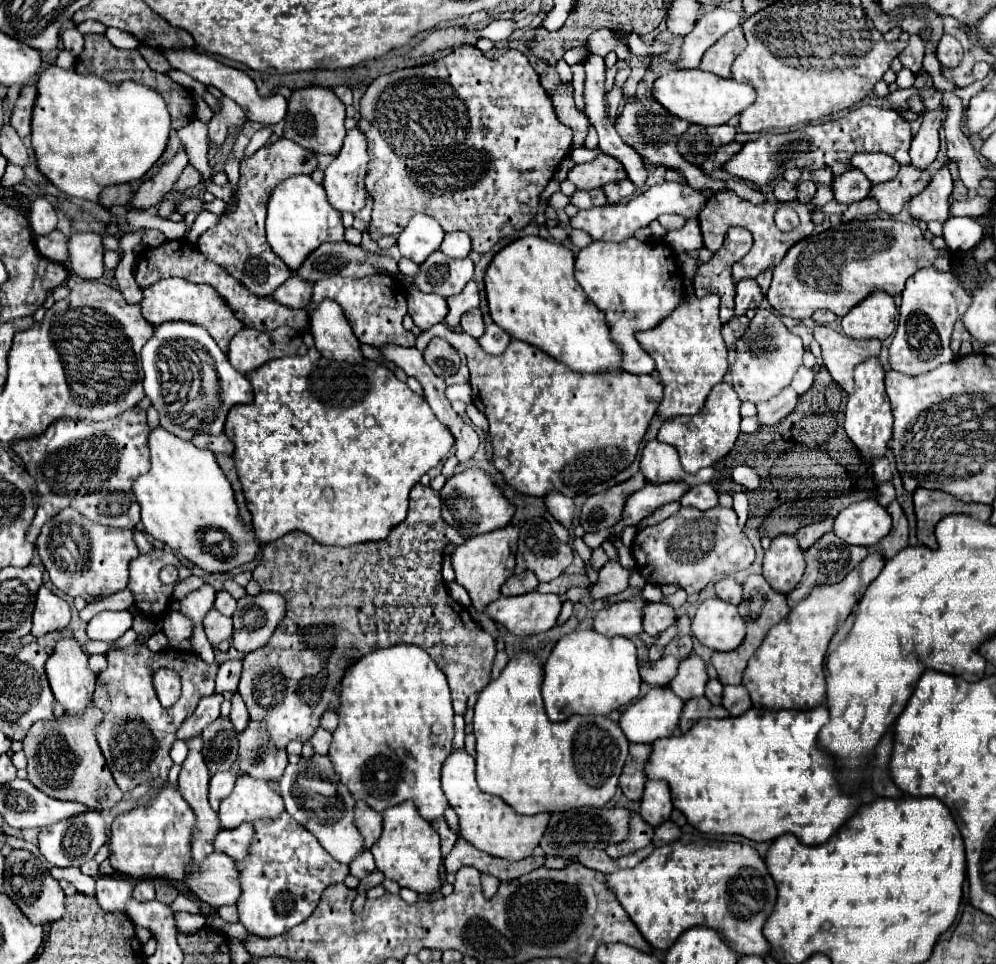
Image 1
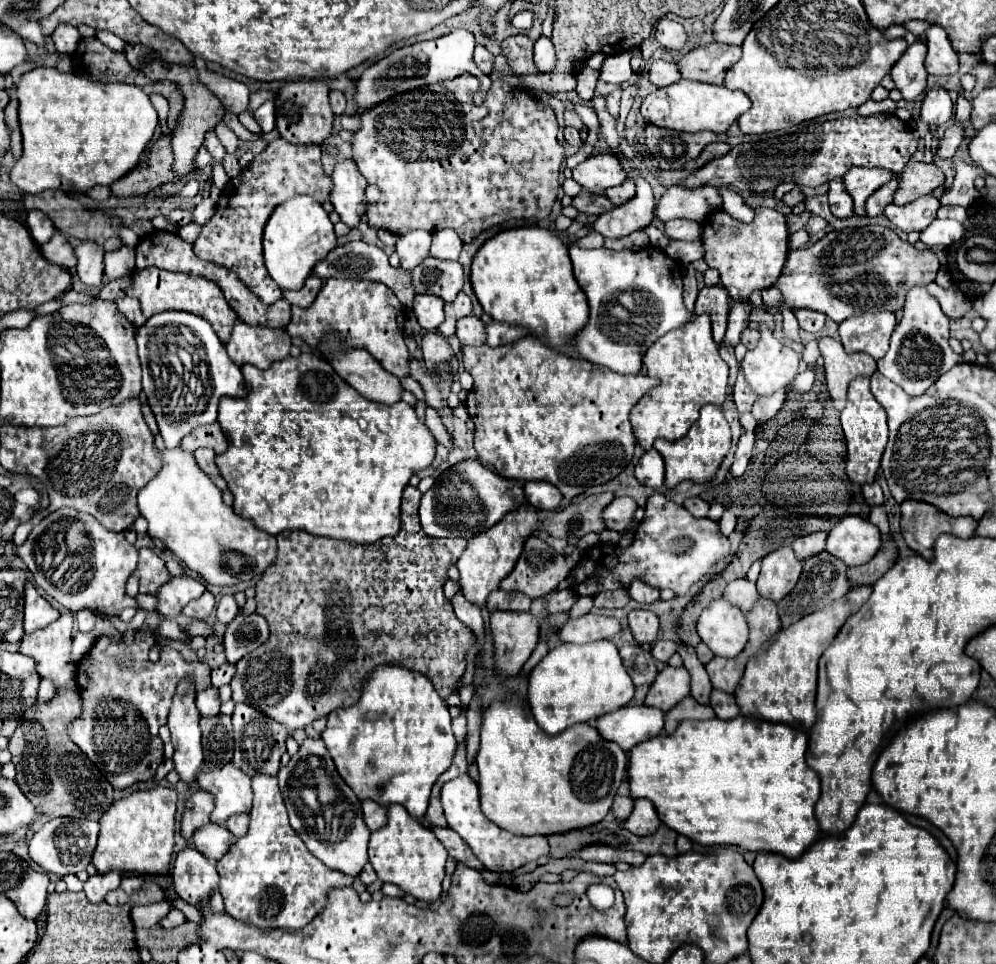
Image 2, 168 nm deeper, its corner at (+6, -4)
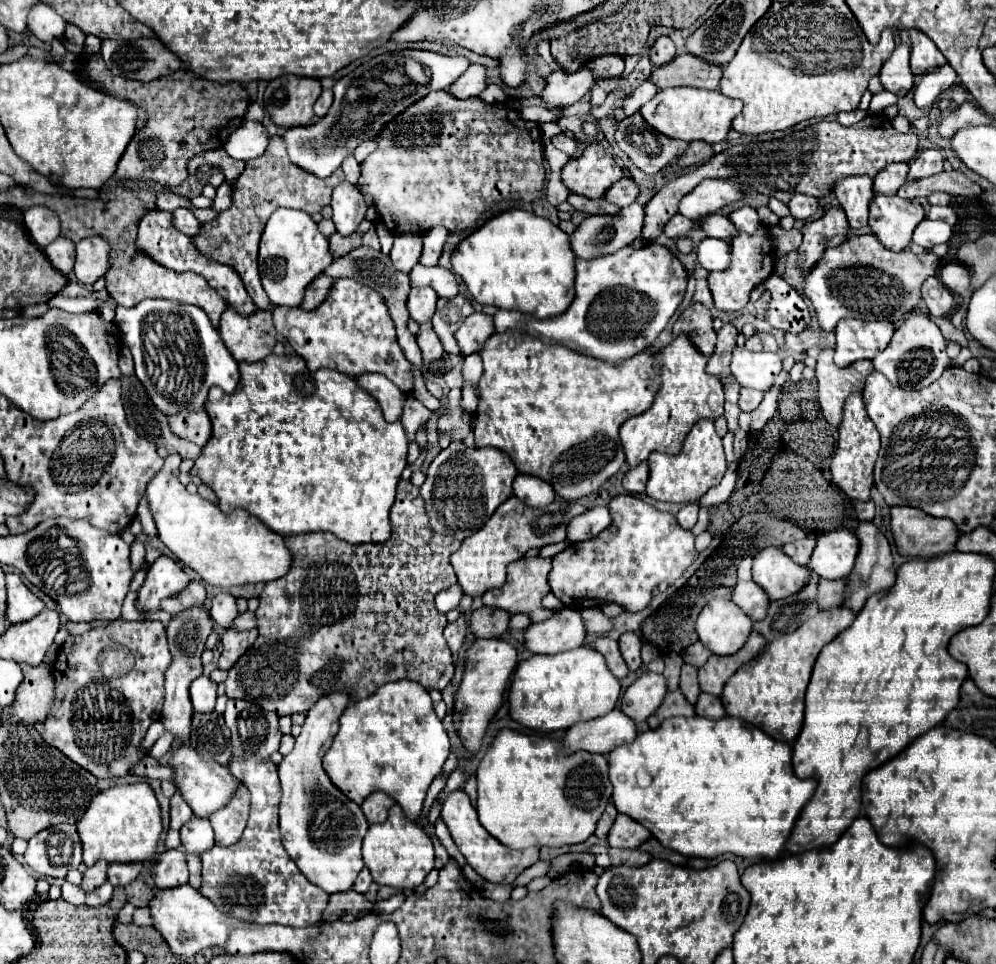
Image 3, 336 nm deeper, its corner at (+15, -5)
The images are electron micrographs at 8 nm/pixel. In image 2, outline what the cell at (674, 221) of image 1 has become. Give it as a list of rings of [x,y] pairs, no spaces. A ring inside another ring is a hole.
[[[672,219],[666,221],[664,233],[670,239],[680,239],[680,241],[700,241],[702,237],[702,225],[690,219]]]

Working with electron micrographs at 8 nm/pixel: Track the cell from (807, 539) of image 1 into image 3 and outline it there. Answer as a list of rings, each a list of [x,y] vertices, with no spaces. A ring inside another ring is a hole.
[[[807,536],[803,540],[795,540],[795,542],[789,542],[783,546],[783,552],[793,560],[797,562],[799,566],[807,566],[809,564],[809,558],[813,554],[813,548],[815,548],[815,538],[813,536]]]

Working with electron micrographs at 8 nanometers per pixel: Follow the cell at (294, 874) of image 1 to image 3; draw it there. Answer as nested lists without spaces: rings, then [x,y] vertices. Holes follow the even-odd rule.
[[[253,756],[247,760],[231,758],[229,770],[251,792],[249,822],[237,844],[229,848],[213,846],[201,854],[203,884],[199,892],[209,898],[221,912],[255,924],[283,924],[299,928],[321,922],[329,894],[325,894],[319,886],[311,884],[301,874],[279,838],[277,808],[281,790],[277,766],[271,760]]]

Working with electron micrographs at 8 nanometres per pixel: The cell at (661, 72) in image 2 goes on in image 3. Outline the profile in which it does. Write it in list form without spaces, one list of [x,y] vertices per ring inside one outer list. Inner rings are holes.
[[[645,80],[645,82],[643,82],[641,86],[637,86],[635,92],[623,102],[623,110],[625,110],[625,114],[627,114],[627,116],[635,114],[635,112],[637,112],[647,100],[651,100],[657,92],[659,92],[659,88],[653,86],[653,82]]]

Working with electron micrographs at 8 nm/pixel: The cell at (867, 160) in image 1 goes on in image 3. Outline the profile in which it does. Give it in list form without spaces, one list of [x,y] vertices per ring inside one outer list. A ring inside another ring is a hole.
[[[845,176],[837,186],[833,186],[833,194],[847,212],[851,228],[863,228],[867,224],[869,202],[873,198],[871,188],[873,180],[869,176]]]

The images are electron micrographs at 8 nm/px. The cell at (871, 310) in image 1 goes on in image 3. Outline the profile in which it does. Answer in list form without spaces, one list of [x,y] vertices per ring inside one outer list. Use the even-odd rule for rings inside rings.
[[[841,320],[835,328],[835,364],[849,366],[855,360],[873,360],[891,340],[895,326],[887,320]]]

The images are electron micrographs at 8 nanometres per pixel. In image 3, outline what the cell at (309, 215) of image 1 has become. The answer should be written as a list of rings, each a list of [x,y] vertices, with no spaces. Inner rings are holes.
[[[277,208],[271,214],[259,242],[259,274],[273,306],[299,306],[305,286],[319,276],[331,260],[329,242],[307,212]]]

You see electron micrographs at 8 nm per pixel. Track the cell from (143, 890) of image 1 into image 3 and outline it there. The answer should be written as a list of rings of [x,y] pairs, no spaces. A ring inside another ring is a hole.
[[[109,864],[107,878],[113,886],[127,886],[131,884],[141,872],[141,864]]]

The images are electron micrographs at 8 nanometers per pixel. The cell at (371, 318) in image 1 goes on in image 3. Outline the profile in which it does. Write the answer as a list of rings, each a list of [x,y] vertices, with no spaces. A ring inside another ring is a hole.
[[[339,278],[333,282],[325,304],[315,310],[305,312],[301,308],[275,306],[271,312],[277,332],[289,340],[293,350],[307,362],[309,370],[331,368],[349,376],[381,372],[405,394],[413,390],[411,364],[397,344],[389,308],[373,288],[351,278]]]

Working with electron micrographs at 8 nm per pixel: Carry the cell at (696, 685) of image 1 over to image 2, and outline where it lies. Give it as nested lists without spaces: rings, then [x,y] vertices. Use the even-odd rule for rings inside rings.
[[[664,667],[654,683],[650,685],[650,691],[646,693],[644,705],[658,707],[662,711],[670,711],[678,701],[690,695],[690,675],[684,667]]]

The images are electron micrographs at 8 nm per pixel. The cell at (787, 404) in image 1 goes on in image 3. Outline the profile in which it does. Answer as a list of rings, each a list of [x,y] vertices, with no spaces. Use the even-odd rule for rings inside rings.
[[[741,388],[741,398],[739,398],[739,408],[743,412],[751,412],[755,410],[763,400],[763,392],[751,390],[751,388]]]

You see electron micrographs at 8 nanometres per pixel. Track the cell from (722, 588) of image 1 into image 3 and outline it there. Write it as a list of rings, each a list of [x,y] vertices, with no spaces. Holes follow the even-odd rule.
[[[737,582],[733,586],[733,594],[731,600],[751,618],[751,620],[763,620],[767,614],[767,604],[769,598],[765,596],[765,592],[753,582]]]

